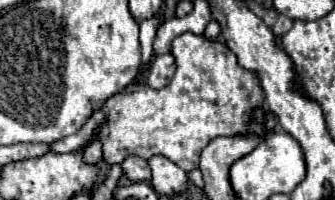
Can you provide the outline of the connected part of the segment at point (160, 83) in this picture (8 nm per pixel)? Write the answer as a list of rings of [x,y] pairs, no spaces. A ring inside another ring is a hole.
[[[170,53],[152,57],[150,67],[148,67],[148,75],[146,75],[148,85],[150,85],[150,87],[154,87],[154,89],[164,87],[164,85],[172,79],[174,69],[176,69],[176,67],[174,67],[174,57],[172,57]]]

